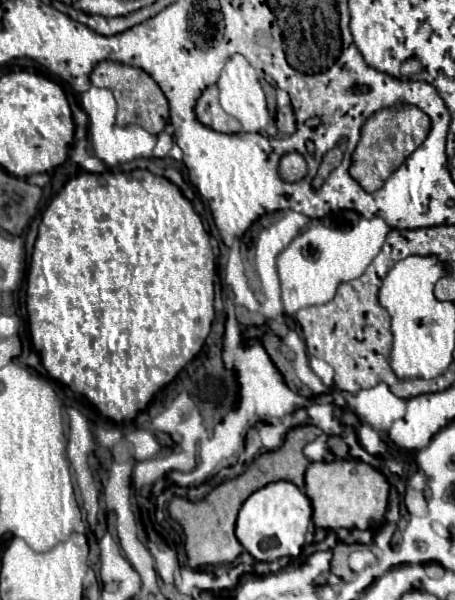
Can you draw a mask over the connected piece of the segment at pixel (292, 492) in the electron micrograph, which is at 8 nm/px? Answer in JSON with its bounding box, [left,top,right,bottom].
[236,480,312,562]

